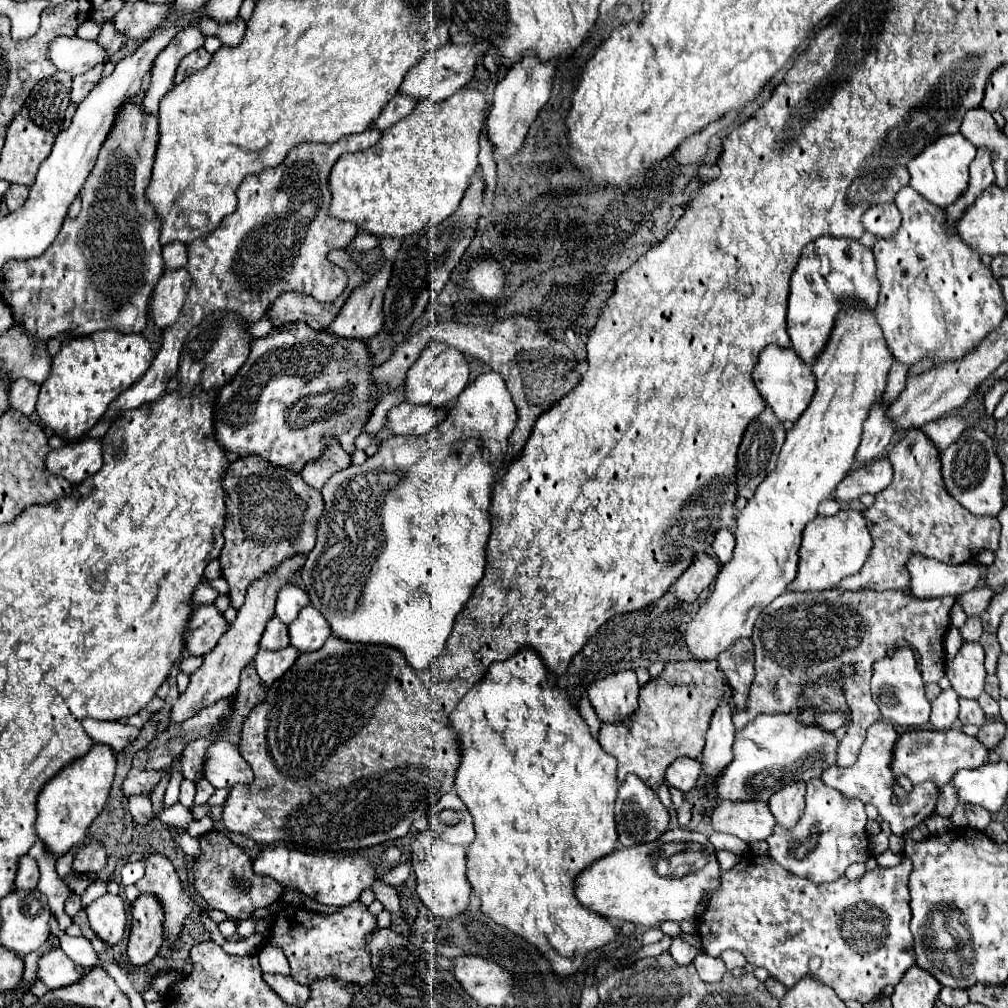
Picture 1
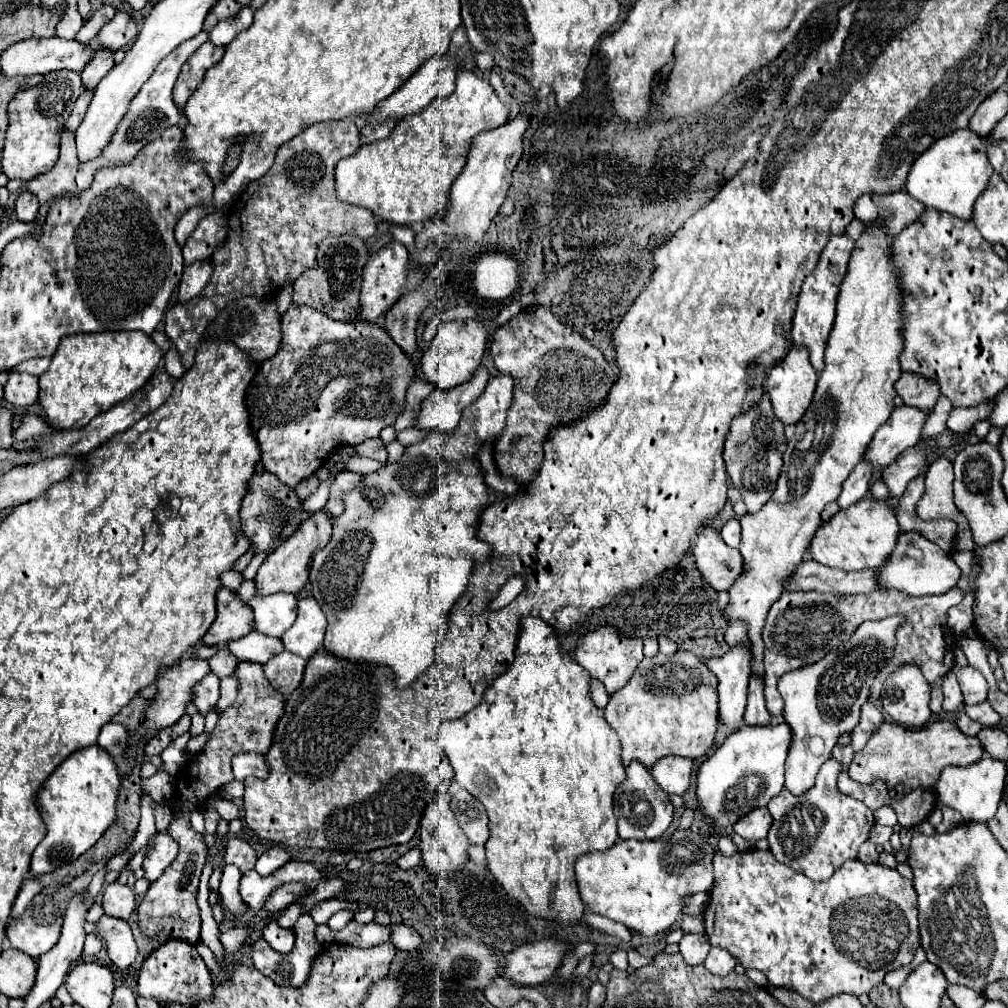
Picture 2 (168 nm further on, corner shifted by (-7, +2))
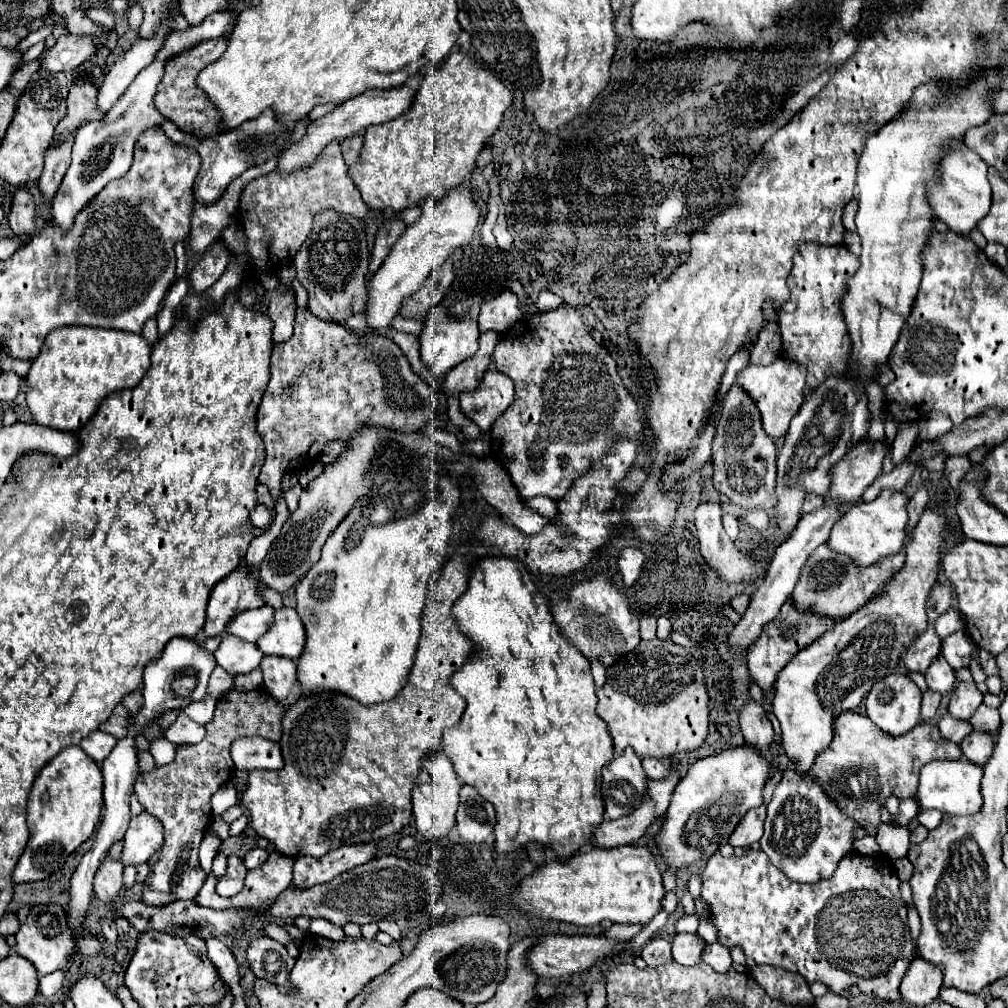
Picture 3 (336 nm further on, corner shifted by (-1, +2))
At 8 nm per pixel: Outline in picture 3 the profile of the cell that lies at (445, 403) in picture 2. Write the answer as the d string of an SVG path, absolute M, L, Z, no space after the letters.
M498 331L480 333L480 341L478 341L480 347L478 347L476 355L472 355L472 359L466 359L464 363L458 363L444 377L444 391L458 397L462 391L472 391L474 387L478 387L484 371L490 365L492 351L494 351L496 343L500 343L500 339L502 339L502 333L498 333Z

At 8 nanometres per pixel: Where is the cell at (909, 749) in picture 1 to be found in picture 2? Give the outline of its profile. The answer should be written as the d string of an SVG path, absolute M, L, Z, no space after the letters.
M950 719L932 721L920 729L904 729L898 723L882 723L882 727L870 737L868 745L854 755L854 761L848 769L850 777L858 783L872 783L882 779L888 787L896 787L898 783L916 788L934 787L938 775L944 767L966 767L984 757L982 745L976 737L970 737L958 729L958 725Z

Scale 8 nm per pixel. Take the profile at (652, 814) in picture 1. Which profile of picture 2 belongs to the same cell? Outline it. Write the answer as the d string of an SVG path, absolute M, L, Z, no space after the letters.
M634 761L626 767L626 779L618 785L616 793L614 793L614 813L618 817L618 835L622 839L658 839L672 823L674 817L674 807L666 795L666 791L662 791L662 787L658 787L658 783L654 783L654 777L650 775L650 771Z

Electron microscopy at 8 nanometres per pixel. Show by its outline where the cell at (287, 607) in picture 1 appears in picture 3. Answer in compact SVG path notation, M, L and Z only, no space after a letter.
M264 605L260 609L240 611L230 619L226 633L236 635L238 639L244 639L244 641L256 641L260 635L264 635L264 631L268 631L272 623L272 615L274 615L274 609L270 605Z

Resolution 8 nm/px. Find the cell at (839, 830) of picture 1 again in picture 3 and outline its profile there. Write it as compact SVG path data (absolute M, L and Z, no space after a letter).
M786 769L782 781L776 785L774 799L768 805L760 847L768 859L788 875L788 879L796 883L816 883L828 879L836 871L838 861L852 849L852 833L856 827L858 823L828 799L816 781L812 783L812 779Z

